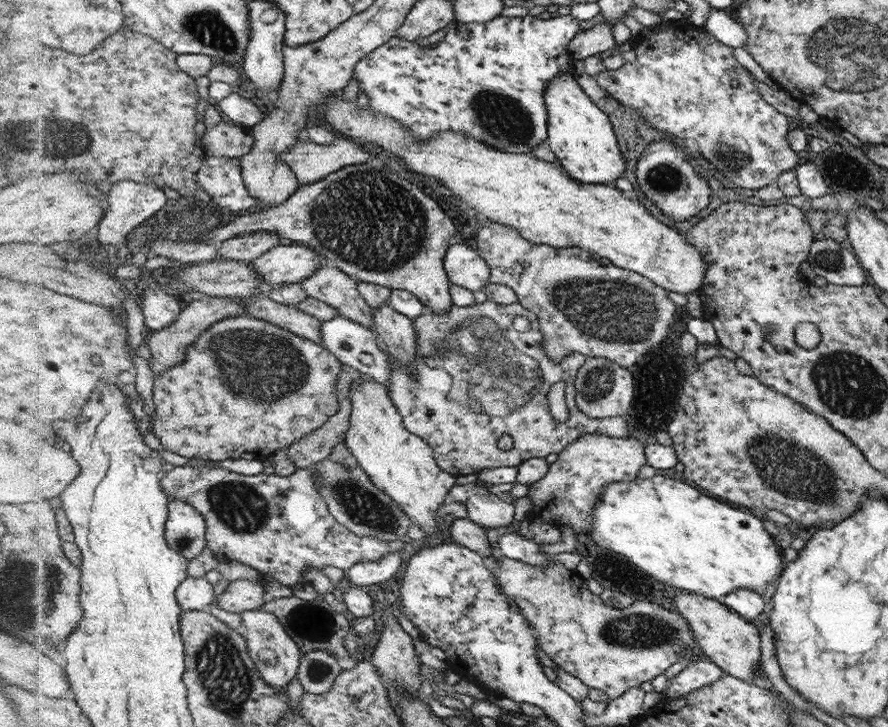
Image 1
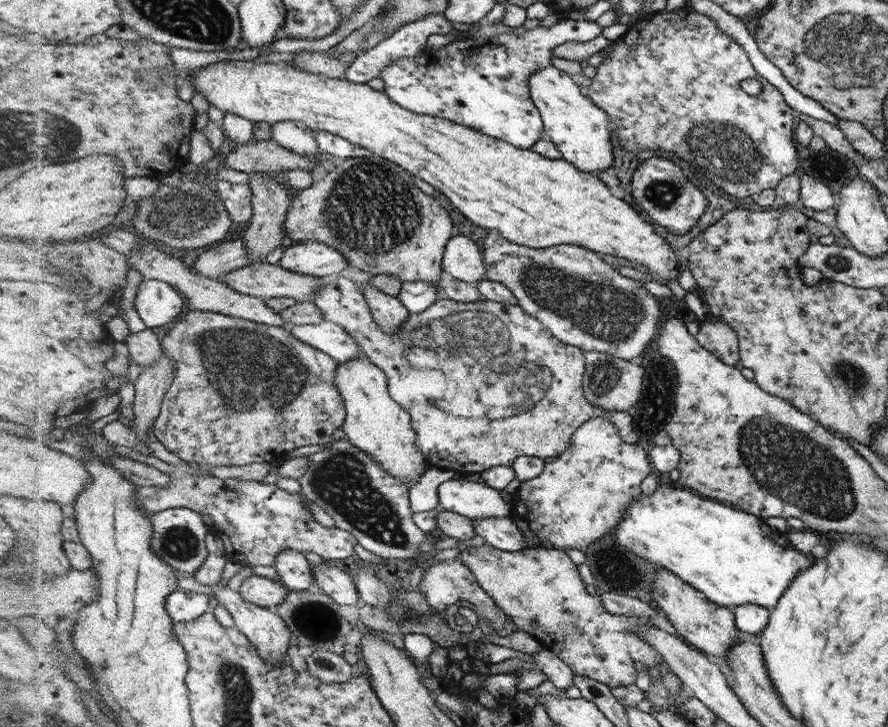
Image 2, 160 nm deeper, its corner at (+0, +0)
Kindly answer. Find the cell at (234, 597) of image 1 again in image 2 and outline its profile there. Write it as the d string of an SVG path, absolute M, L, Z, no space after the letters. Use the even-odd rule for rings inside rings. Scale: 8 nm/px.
M251 576L244 586L238 590L243 597L261 607L276 609L285 601L285 596L290 591L282 581L264 576Z

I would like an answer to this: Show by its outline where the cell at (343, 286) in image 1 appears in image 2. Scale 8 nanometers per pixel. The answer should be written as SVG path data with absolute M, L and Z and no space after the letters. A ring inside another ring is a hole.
M328 275L327 279L328 282L322 282L323 286L315 292L312 302L321 310L324 321L327 320L328 322L338 323L338 326L343 326L356 339L357 345L361 347L362 354L368 357L370 362L381 367L388 375L389 393L412 416L413 430L417 432L417 446L421 448L422 455L426 456L426 460L429 460L432 468L454 471L455 473L469 473L476 477L483 471L495 466L511 466L513 461L520 456L534 456L534 458L540 459L554 457L556 459L572 445L573 435L579 428L585 425L586 422L593 421L594 418L602 417L610 420L617 427L622 440L630 445L637 444L636 434L631 428L630 412L603 411L602 407L597 407L585 397L585 353L581 347L561 342L561 339L555 336L553 331L546 328L543 323L540 323L523 307L518 306L516 302L503 303L491 301L487 298L482 298L481 301L458 302L454 299L441 297L426 310L419 313L409 313L408 318L402 322L400 328L391 335L383 331L382 327L373 318L372 308L370 308L368 300L358 284L338 275L334 276L333 280L332 275Z

